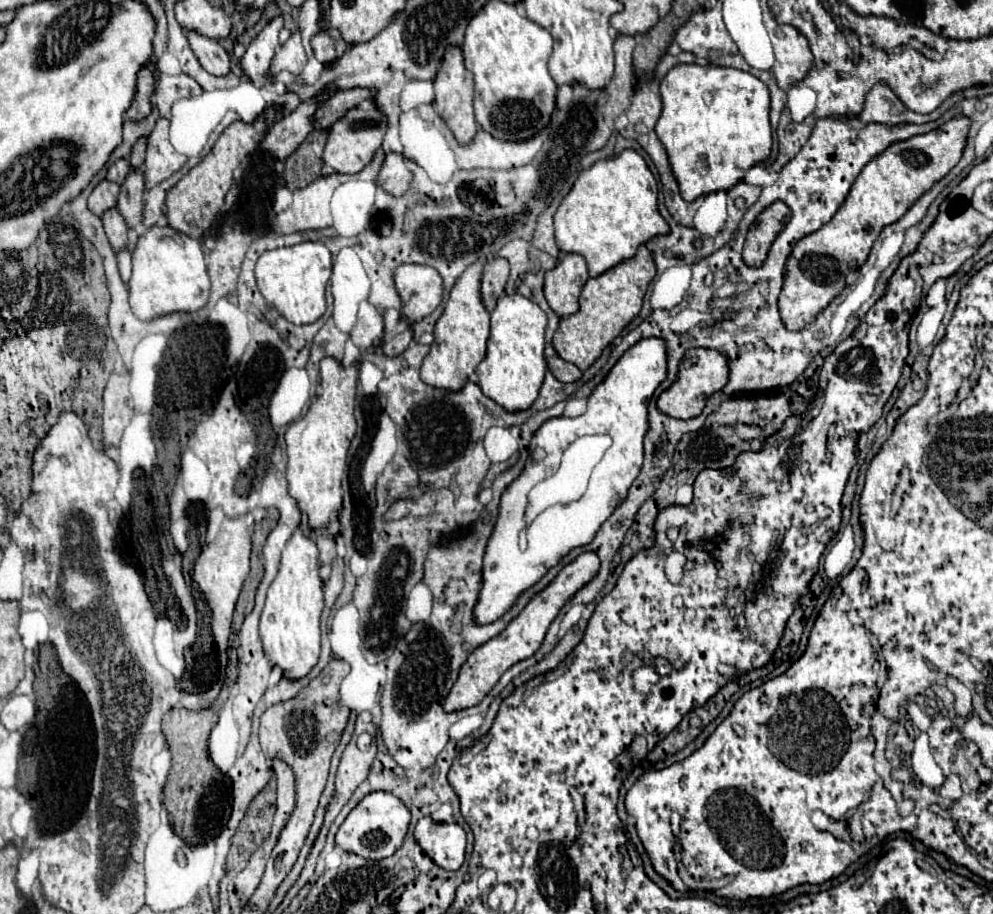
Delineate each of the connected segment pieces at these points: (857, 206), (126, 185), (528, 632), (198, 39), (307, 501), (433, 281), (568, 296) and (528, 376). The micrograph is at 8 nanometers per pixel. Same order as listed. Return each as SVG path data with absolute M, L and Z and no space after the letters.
M951 118L937 130L893 142L883 150L883 154L863 166L831 222L821 226L817 232L803 236L785 262L779 314L787 330L803 330L811 324L815 316L845 288L845 276L863 266L879 232L887 224L899 220L923 192L927 192L959 162L969 128L969 118Z
M131 166L127 172L127 178L121 184L119 202L117 202L117 208L129 226L135 226L143 218L143 208L141 208L143 206L143 192L145 192L143 172L139 168Z
M583 552L579 554L573 562L569 562L567 566L563 566L559 570L559 574L541 590L537 592L529 604L519 612L517 618L513 618L509 622L509 626L495 638L491 638L489 642L481 644L479 648L475 648L469 658L465 660L465 664L459 670L459 678L455 680L451 692L445 698L443 710L445 712L455 712L455 710L463 710L469 706L479 704L485 694L497 684L497 680L501 678L501 674L511 668L513 664L517 664L519 660L525 660L529 656L533 656L537 652L537 648L541 646L545 632L549 628L549 624L553 622L553 618L559 614L559 608L581 588L585 586L599 570L599 558L595 558L595 552Z
M187 30L185 32L187 40L189 40L189 46L193 50L193 54L197 56L199 64L209 72L209 74L215 74L215 76L223 76L231 70L231 60L229 60L229 54L217 44L217 40L211 40L203 34L197 34L193 30Z
M331 356L321 360L321 396L317 396L307 414L295 420L287 432L287 480L289 480L289 494L297 500L299 510L307 516L307 522L313 530L325 532L329 526L329 518L333 512L341 510L341 478L345 474L345 458L349 444L355 436L355 392L357 392L357 376L359 364L351 364L345 368Z
M399 264L393 280L397 294L403 300L401 316L405 322L419 322L439 306L443 280L435 268L423 264Z
M581 254L563 256L553 270L547 270L543 292L551 310L559 316L569 316L579 310L579 294L589 280L587 262Z
M503 294L497 300L495 310L491 312L491 332L487 340L487 352L481 364L477 366L477 384L481 386L483 394L501 404L505 410L525 410L533 404L539 394L539 388L545 378L545 326L547 316L545 312L523 298L521 294Z

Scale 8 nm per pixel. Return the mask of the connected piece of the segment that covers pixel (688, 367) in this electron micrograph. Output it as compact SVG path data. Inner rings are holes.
M691 348L687 350L687 354L683 356L683 362L679 364L677 380L659 394L657 408L665 416L683 418L683 420L695 418L701 414L707 396L711 396L713 392L719 392L727 384L727 376L729 376L729 364L721 352L709 350L709 348Z

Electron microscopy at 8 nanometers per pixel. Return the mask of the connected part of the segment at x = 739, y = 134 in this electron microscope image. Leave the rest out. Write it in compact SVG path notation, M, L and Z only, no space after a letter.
M677 64L661 80L659 92L663 110L655 134L667 150L683 200L693 202L709 192L729 190L753 164L769 158L769 90L753 74L723 66Z

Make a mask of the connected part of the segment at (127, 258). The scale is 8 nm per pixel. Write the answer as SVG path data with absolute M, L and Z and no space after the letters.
M123 248L123 250L119 250L117 258L119 258L119 272L121 272L123 280L127 282L131 276L131 252L127 248Z

